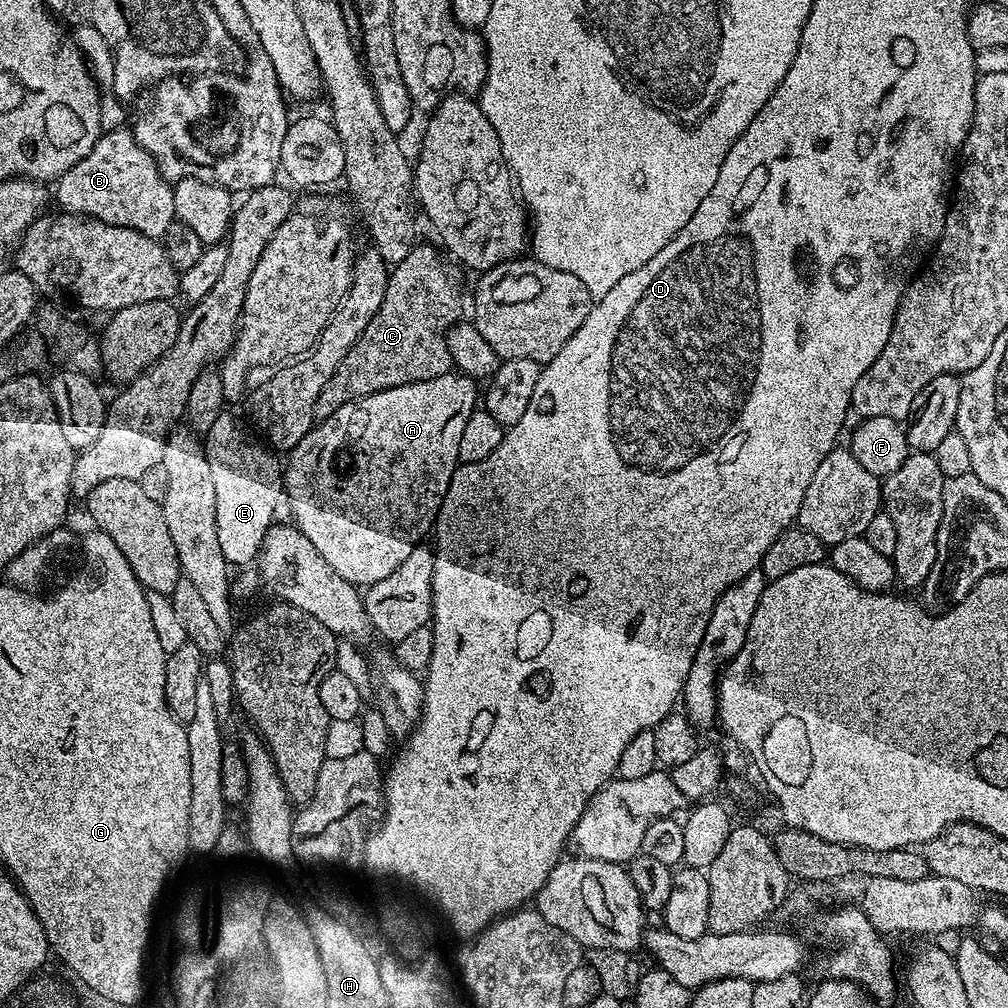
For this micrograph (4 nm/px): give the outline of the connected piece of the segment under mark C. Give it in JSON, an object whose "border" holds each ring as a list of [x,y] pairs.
{"border":[[[422,244],[413,246],[410,254],[389,271],[386,298],[382,298],[378,314],[370,318],[370,326],[366,326],[358,342],[350,346],[350,354],[342,358],[318,398],[316,407],[321,413],[338,410],[347,400],[453,371],[446,334],[461,319],[460,292],[435,250]]]}

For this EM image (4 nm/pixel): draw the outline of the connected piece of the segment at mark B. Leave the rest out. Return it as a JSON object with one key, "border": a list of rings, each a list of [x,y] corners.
{"border":[[[118,127],[105,131],[94,142],[94,150],[78,162],[78,166],[70,166],[66,174],[57,176],[54,181],[54,200],[65,212],[73,212],[75,216],[97,216],[102,222],[110,222],[114,226],[126,226],[130,230],[138,230],[138,234],[162,238],[168,227],[176,219],[174,210],[173,185],[158,170],[154,158],[136,141],[131,131]]]}

